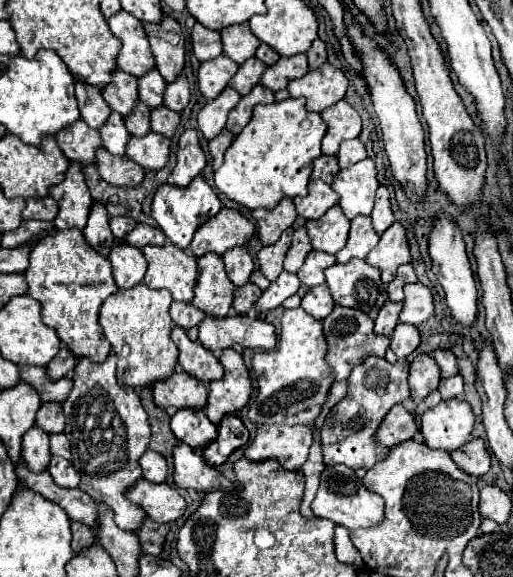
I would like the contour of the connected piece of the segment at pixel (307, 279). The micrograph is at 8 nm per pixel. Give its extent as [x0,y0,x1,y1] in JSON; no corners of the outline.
[297,251,335,287]

